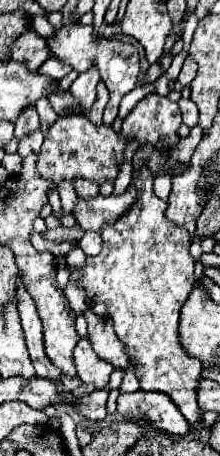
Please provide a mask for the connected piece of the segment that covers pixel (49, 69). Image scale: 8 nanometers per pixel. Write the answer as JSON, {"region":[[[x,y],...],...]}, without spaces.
{"region":[[[46,59],[42,65],[40,65],[40,69],[38,69],[38,73],[40,75],[46,75],[46,77],[50,77],[50,79],[62,79],[64,75],[68,75],[72,71],[72,67],[68,67],[66,63],[60,63],[58,59]]]}

